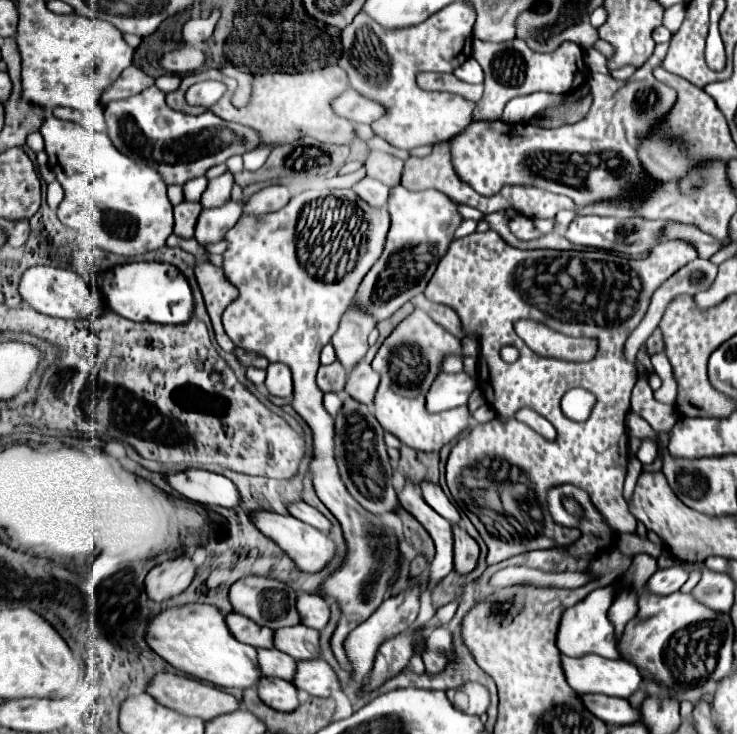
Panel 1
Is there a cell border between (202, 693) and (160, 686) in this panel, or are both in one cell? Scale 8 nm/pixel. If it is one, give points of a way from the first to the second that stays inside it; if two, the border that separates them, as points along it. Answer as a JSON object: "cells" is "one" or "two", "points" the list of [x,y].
{"cells":"one","points":[[181,692]]}

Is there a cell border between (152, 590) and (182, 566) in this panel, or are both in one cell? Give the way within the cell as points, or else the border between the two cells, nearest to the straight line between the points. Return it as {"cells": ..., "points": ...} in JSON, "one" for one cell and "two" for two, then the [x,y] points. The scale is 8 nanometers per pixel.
{"cells":"one","points":[[155,593]]}

